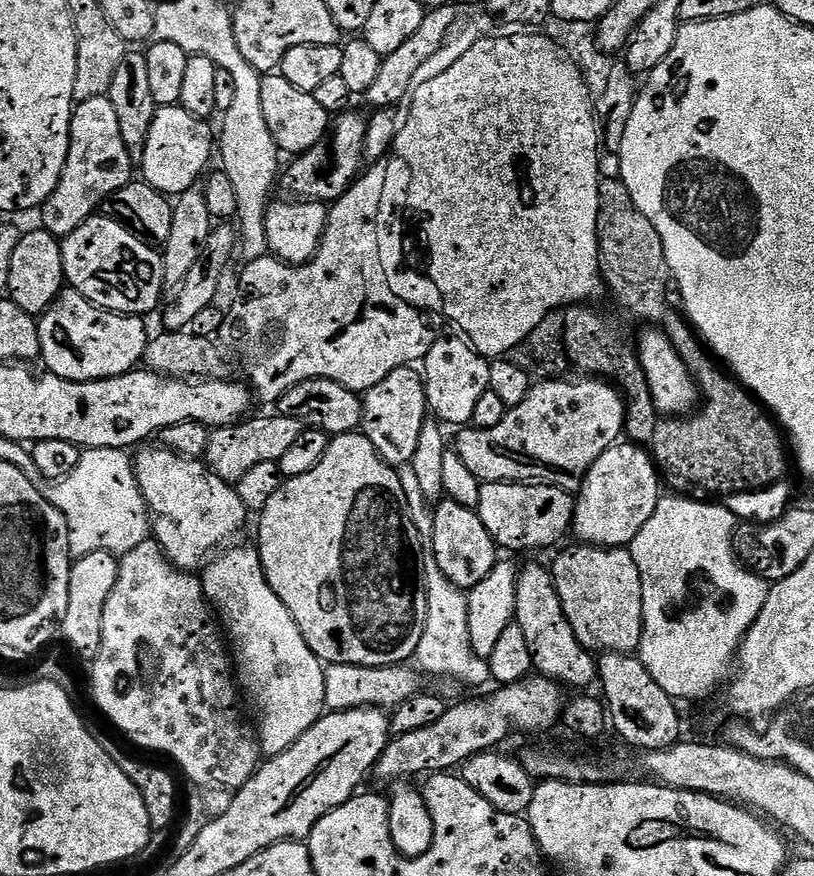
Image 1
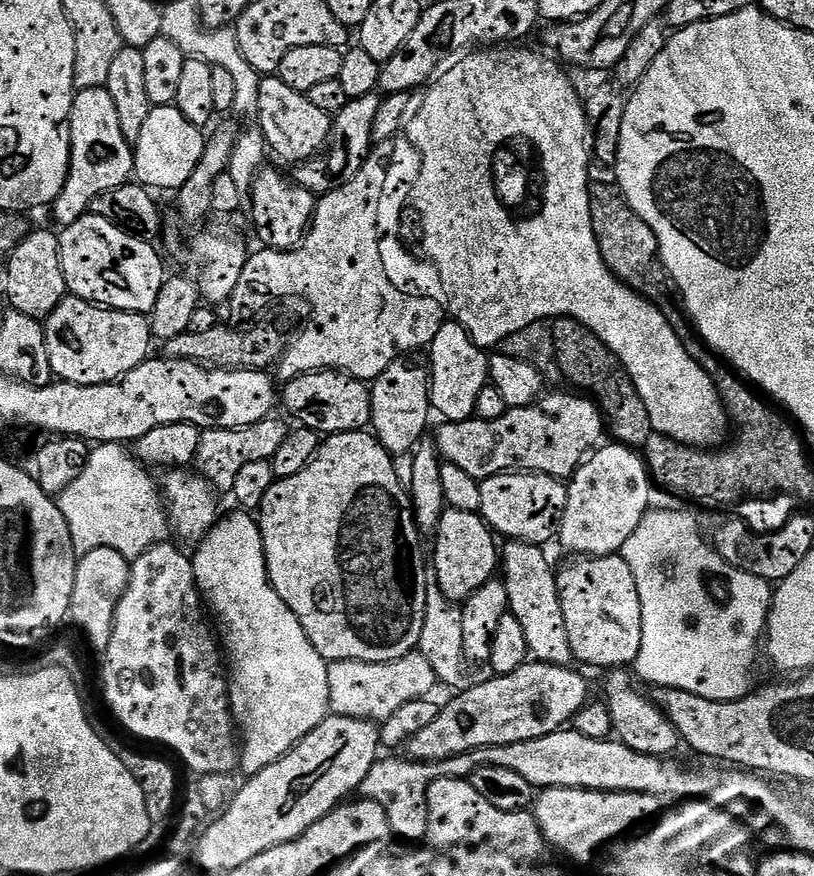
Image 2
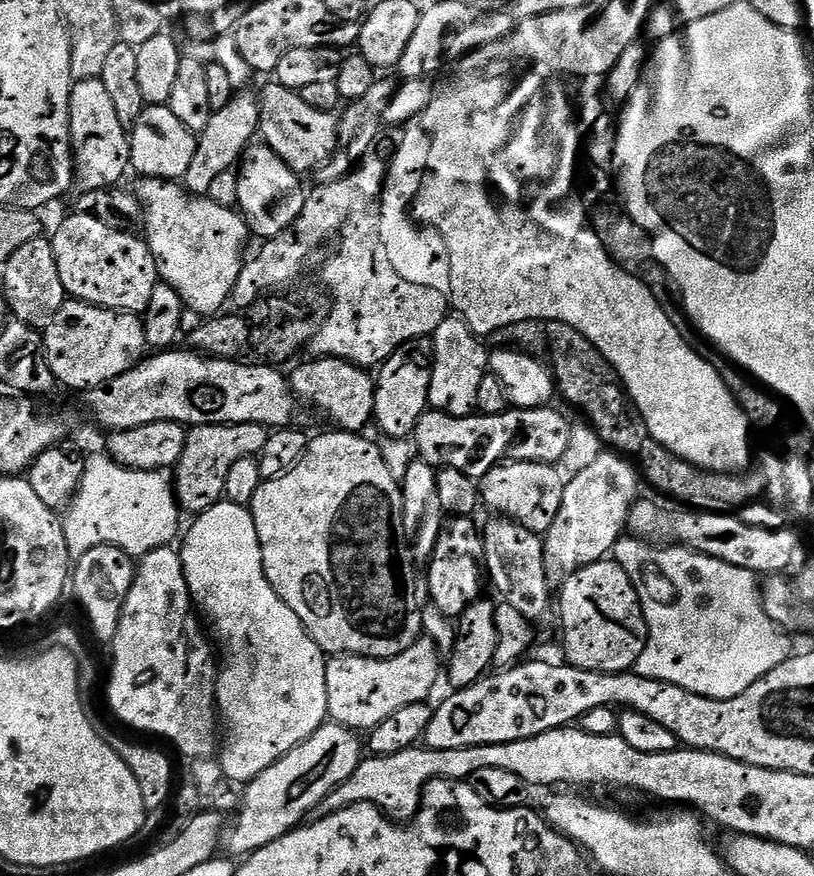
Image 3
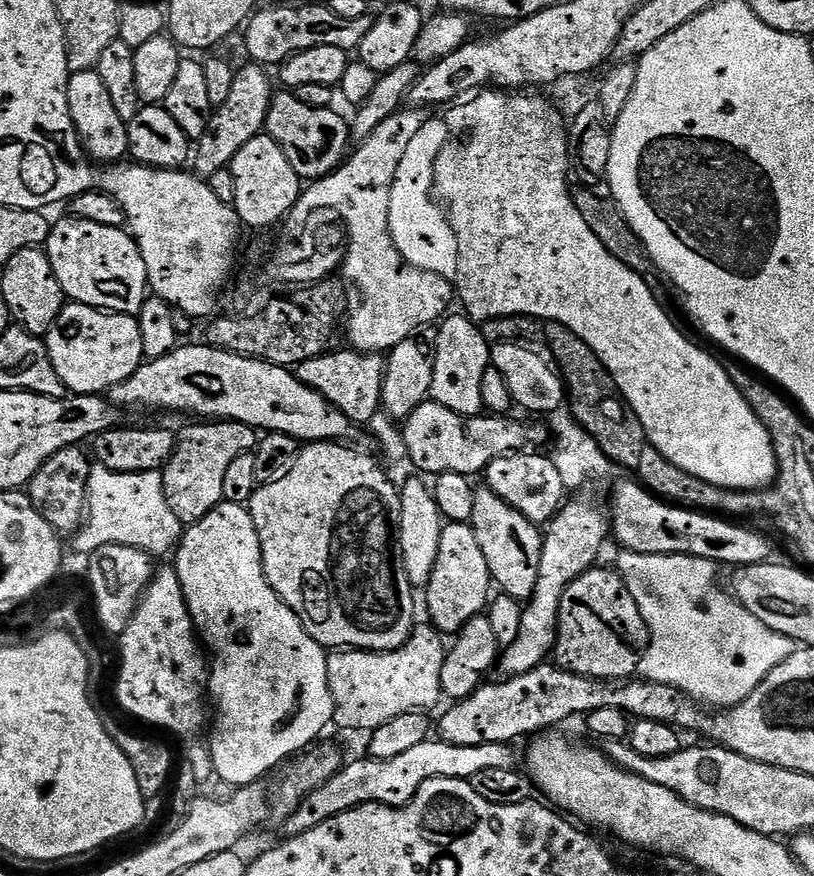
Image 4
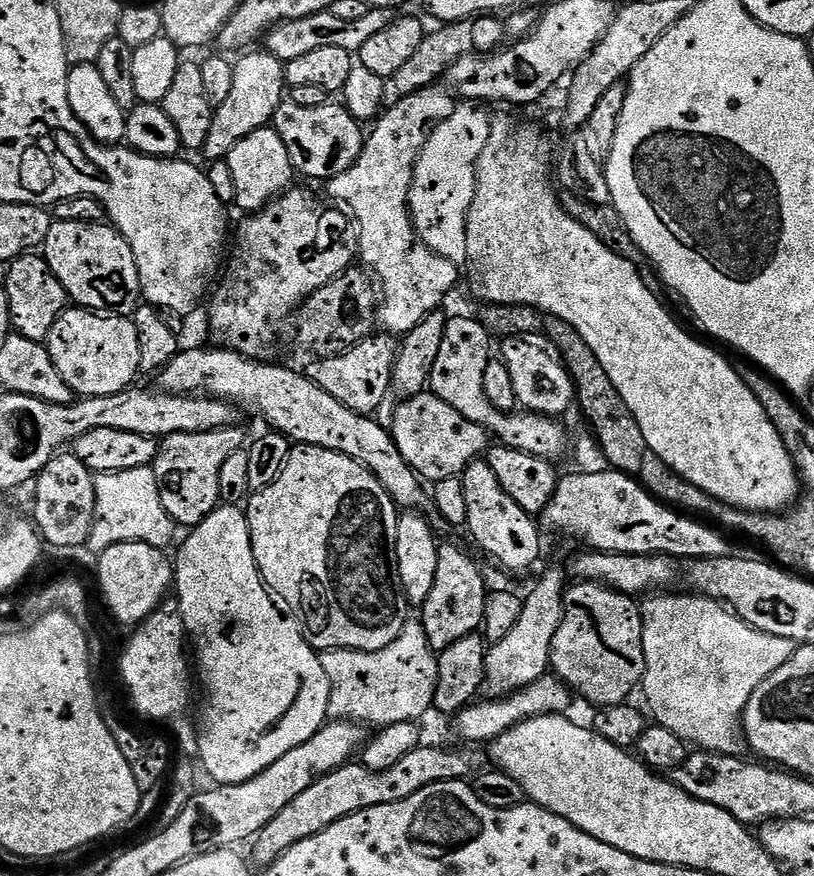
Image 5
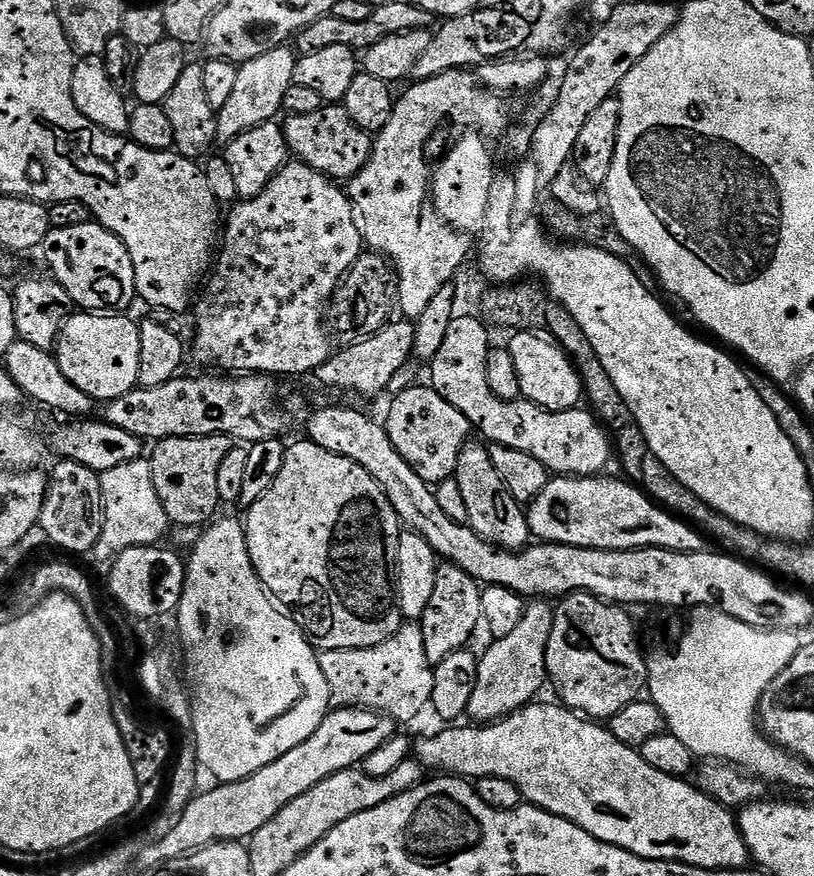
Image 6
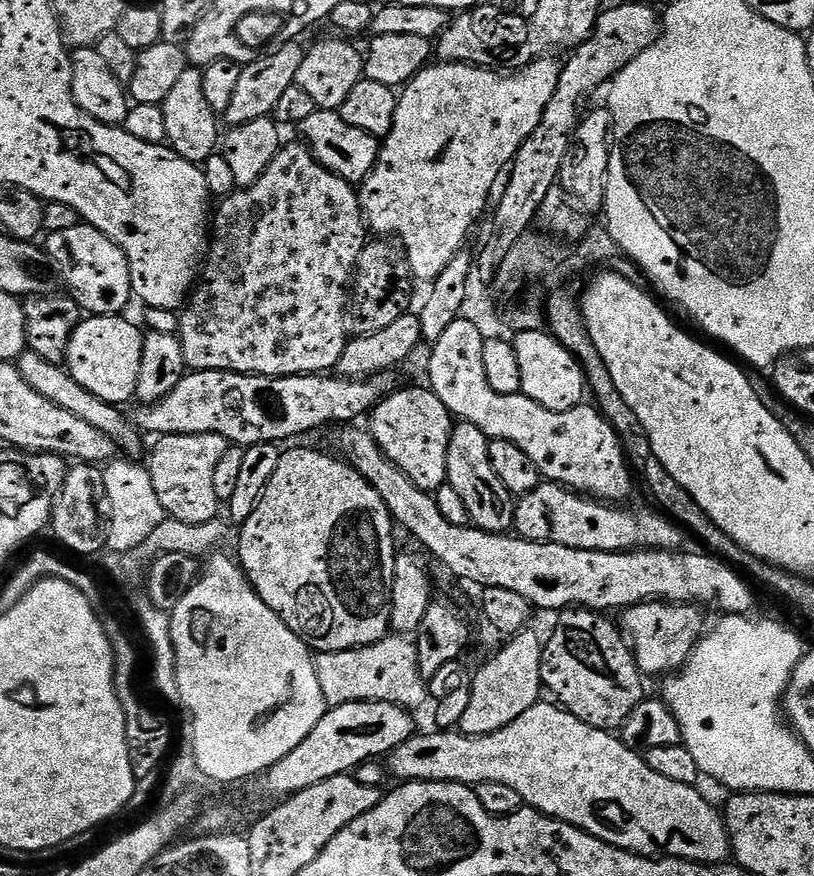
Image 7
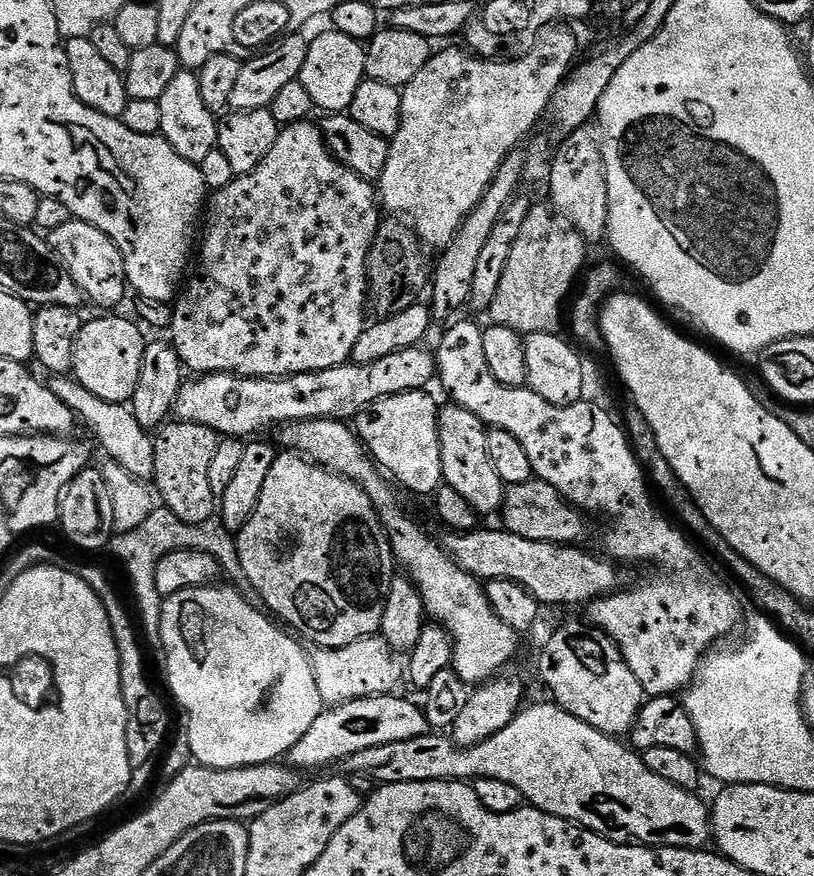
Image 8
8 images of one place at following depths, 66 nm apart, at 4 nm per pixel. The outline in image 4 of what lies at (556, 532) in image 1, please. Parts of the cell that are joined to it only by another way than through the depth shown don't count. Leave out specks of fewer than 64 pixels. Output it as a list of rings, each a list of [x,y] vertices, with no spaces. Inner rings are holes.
[[[521,450],[515,454],[499,456],[490,462],[490,466],[484,469],[482,476],[486,481],[486,486],[502,498],[522,518],[526,518],[530,523],[537,526],[547,526],[552,519],[560,512],[566,503],[566,489],[558,474],[558,469],[551,455],[535,456],[535,451]]]

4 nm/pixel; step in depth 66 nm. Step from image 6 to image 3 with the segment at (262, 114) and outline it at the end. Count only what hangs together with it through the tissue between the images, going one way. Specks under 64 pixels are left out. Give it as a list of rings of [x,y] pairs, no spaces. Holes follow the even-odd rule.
[[[249,90],[237,91],[236,95],[222,106],[222,110],[213,112],[206,130],[198,133],[194,162],[190,162],[190,170],[182,181],[189,195],[207,196],[210,185],[222,173],[235,169],[239,165],[244,151],[257,139],[260,131],[260,102],[257,93]]]

